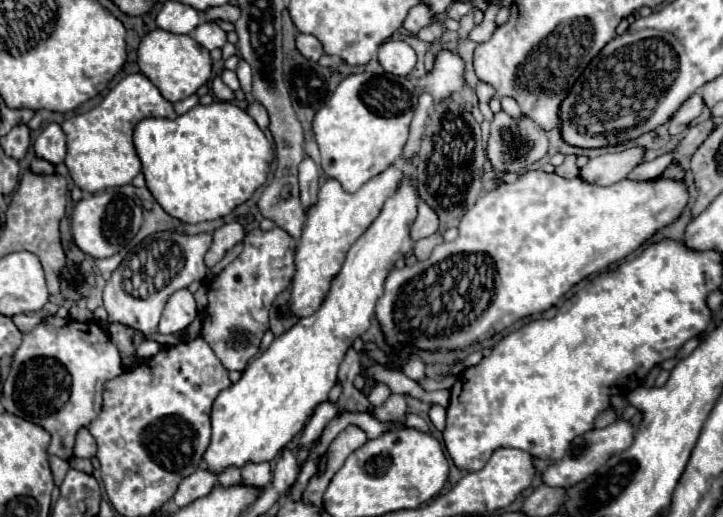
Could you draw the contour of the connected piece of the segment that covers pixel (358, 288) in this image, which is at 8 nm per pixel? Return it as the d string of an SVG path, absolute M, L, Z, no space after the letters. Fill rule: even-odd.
M417 154L411 156L409 160L399 160L403 180L401 180L397 192L391 198L387 198L387 202L383 204L383 210L375 218L375 222L349 248L341 270L331 280L331 288L329 288L327 298L323 300L321 308L315 314L297 320L297 324L293 324L291 330L277 336L261 356L257 356L255 360L249 362L241 380L217 396L217 400L213 402L213 412L211 412L213 436L211 436L209 448L203 456L207 470L213 470L219 474L227 466L241 468L243 462L247 462L247 460L251 460L251 462L273 460L305 428L313 410L321 402L327 400L329 390L337 382L337 370L339 370L339 364L341 364L345 352L349 350L349 346L353 344L355 338L359 338L363 332L367 332L367 328L371 324L375 304L383 296L383 282L385 282L387 274L395 268L395 262L399 258L403 258L407 252L413 250L413 242L409 236L411 220L408 222L408 217L414 217L414 211L417 211L419 201L417 188L413 186L417 164L419 164Z

